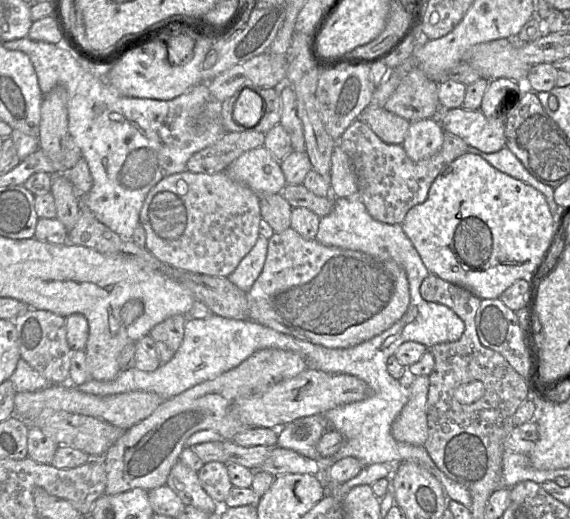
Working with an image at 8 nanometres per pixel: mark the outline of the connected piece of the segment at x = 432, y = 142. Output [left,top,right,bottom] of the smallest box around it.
[402,119,444,161]

